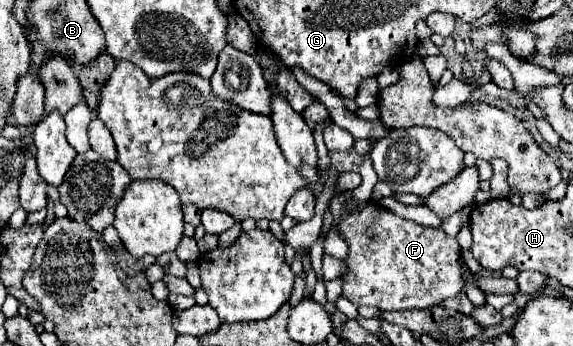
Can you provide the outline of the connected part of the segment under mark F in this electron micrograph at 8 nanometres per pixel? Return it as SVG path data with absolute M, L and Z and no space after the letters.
M367 201L359 213L343 217L343 221L339 223L339 231L349 243L349 255L345 259L349 265L349 271L343 275L345 279L343 295L357 307L373 305L373 307L379 307L381 311L427 309L463 291L463 279L459 269L461 253L459 253L457 239L445 235L441 227L435 229L435 227L425 227L425 225L407 221L383 209L377 201Z

